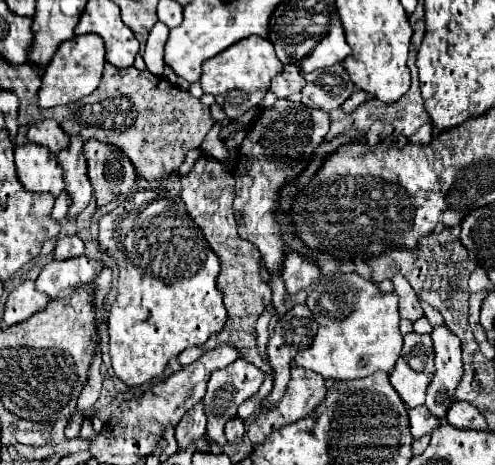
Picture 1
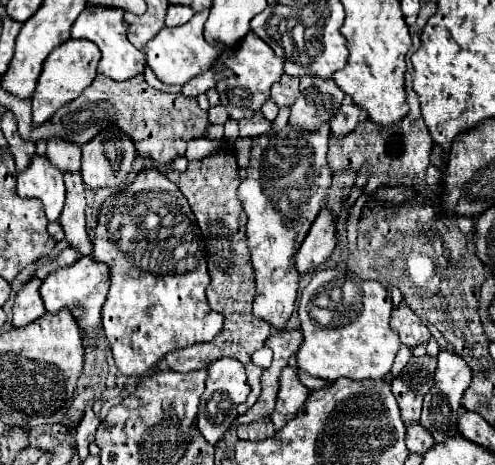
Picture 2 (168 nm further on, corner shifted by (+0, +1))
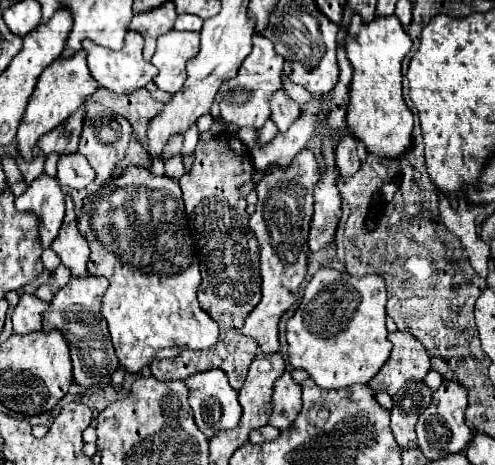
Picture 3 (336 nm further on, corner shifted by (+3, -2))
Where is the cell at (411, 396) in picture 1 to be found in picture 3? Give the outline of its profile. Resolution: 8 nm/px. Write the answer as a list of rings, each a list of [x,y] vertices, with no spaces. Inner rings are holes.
[[[410,384],[406,392],[398,392],[398,396],[394,396],[390,428],[400,448],[416,448],[414,426],[420,412],[424,412],[430,402],[432,392],[426,384]]]

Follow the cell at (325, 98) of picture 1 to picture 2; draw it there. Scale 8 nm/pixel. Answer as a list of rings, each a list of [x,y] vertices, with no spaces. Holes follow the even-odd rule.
[[[301,77],[301,95],[291,107],[289,123],[301,131],[313,131],[323,121],[329,121],[343,103],[343,89],[333,79]]]

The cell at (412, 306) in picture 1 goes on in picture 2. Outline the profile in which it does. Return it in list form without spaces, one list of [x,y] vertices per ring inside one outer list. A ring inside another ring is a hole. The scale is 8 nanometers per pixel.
[[[405,299],[399,303],[397,309],[393,309],[391,327],[399,333],[401,343],[405,343],[411,349],[419,343],[425,343],[431,337],[427,325],[413,313],[413,309],[407,305]]]

